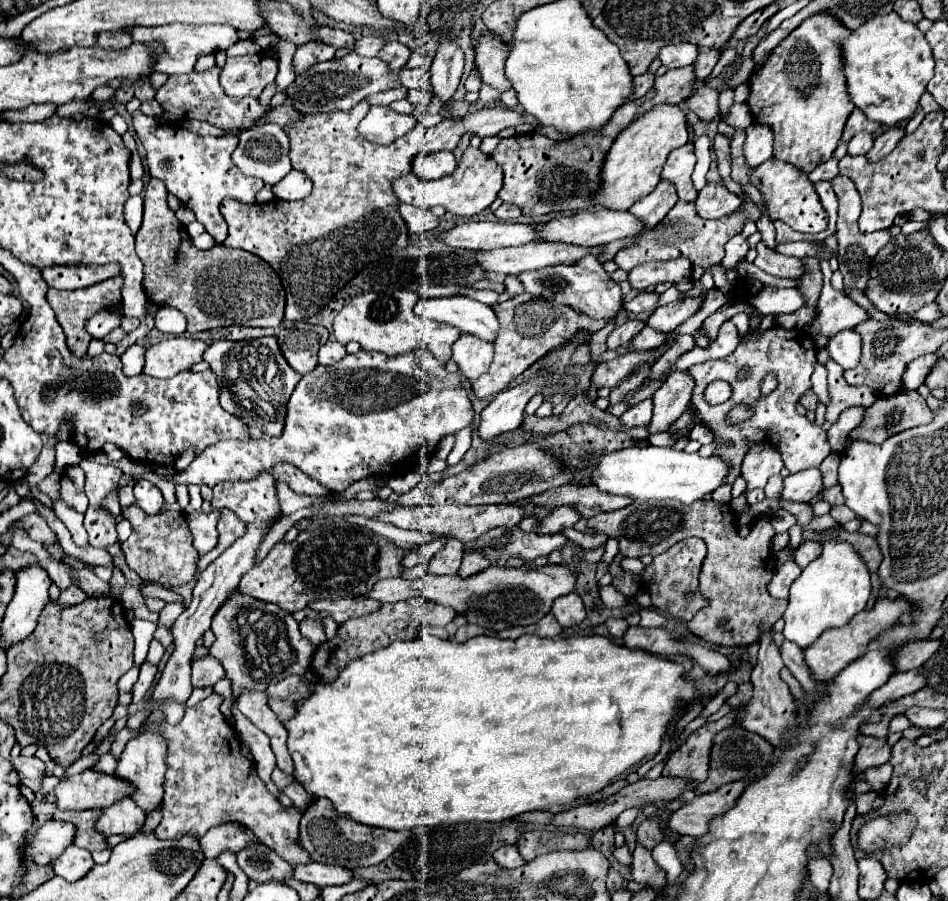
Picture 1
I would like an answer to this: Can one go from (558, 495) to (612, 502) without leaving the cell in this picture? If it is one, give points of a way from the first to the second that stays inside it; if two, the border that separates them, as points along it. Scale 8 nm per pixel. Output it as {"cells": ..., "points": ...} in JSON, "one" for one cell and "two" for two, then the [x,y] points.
{"cells":"one","points":[[585,498]]}

